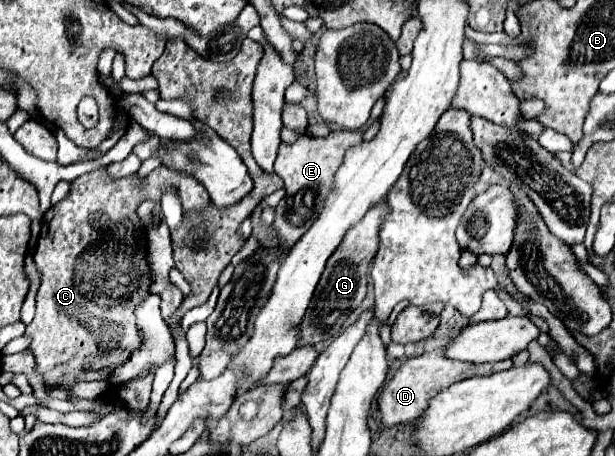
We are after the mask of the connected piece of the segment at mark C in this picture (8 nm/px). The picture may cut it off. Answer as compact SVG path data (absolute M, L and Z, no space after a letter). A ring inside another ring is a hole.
M157 167L149 177L139 179L137 175L129 175L123 179L107 177L105 169L87 173L77 177L71 183L71 193L61 203L53 205L41 219L41 233L35 251L35 263L41 271L41 287L37 293L37 313L27 327L31 335L29 349L37 359L37 369L43 375L47 385L73 385L79 371L95 367L121 367L131 353L139 347L141 337L133 323L133 311L137 303L147 297L151 285L147 253L145 253L145 237L141 231L141 221L135 213L137 205L145 199L159 201L165 187L173 185L179 191L183 211L203 211L209 205L209 195L199 181L185 173L161 173L163 167ZM137 183L143 183L143 189L135 189Z

